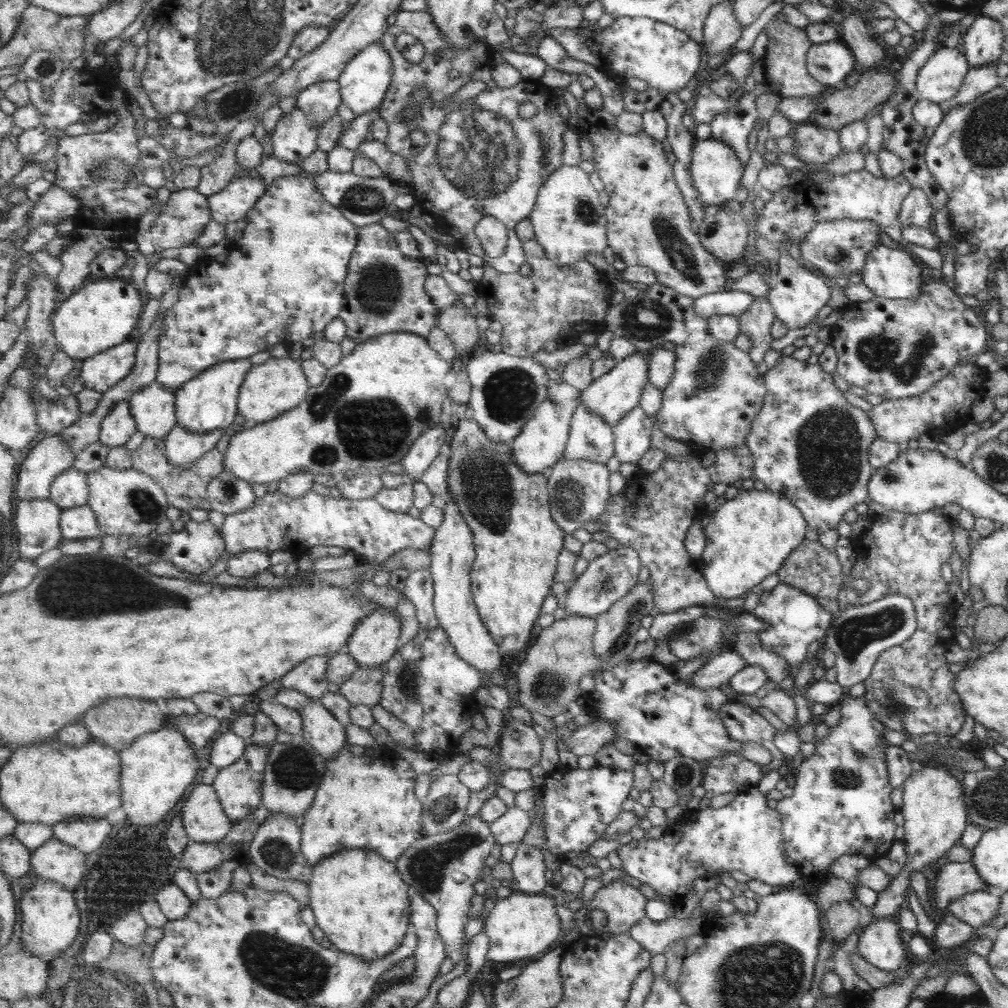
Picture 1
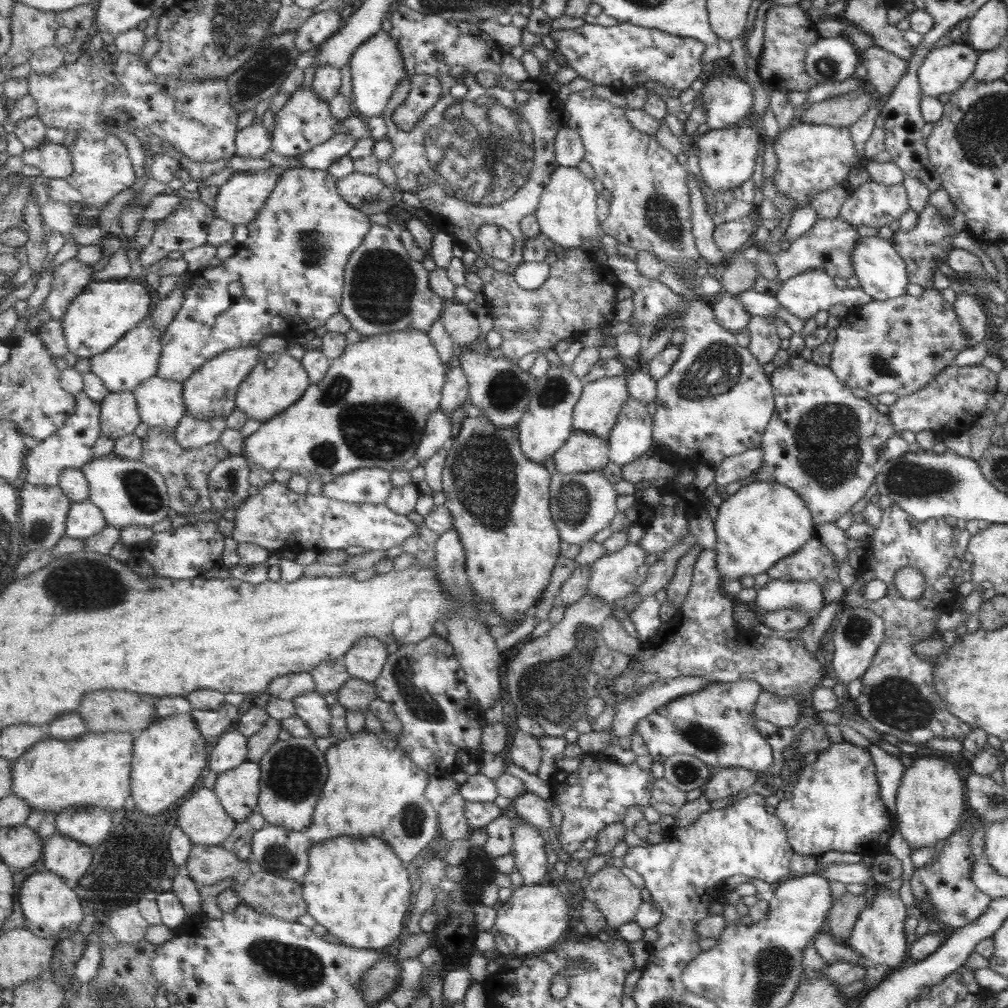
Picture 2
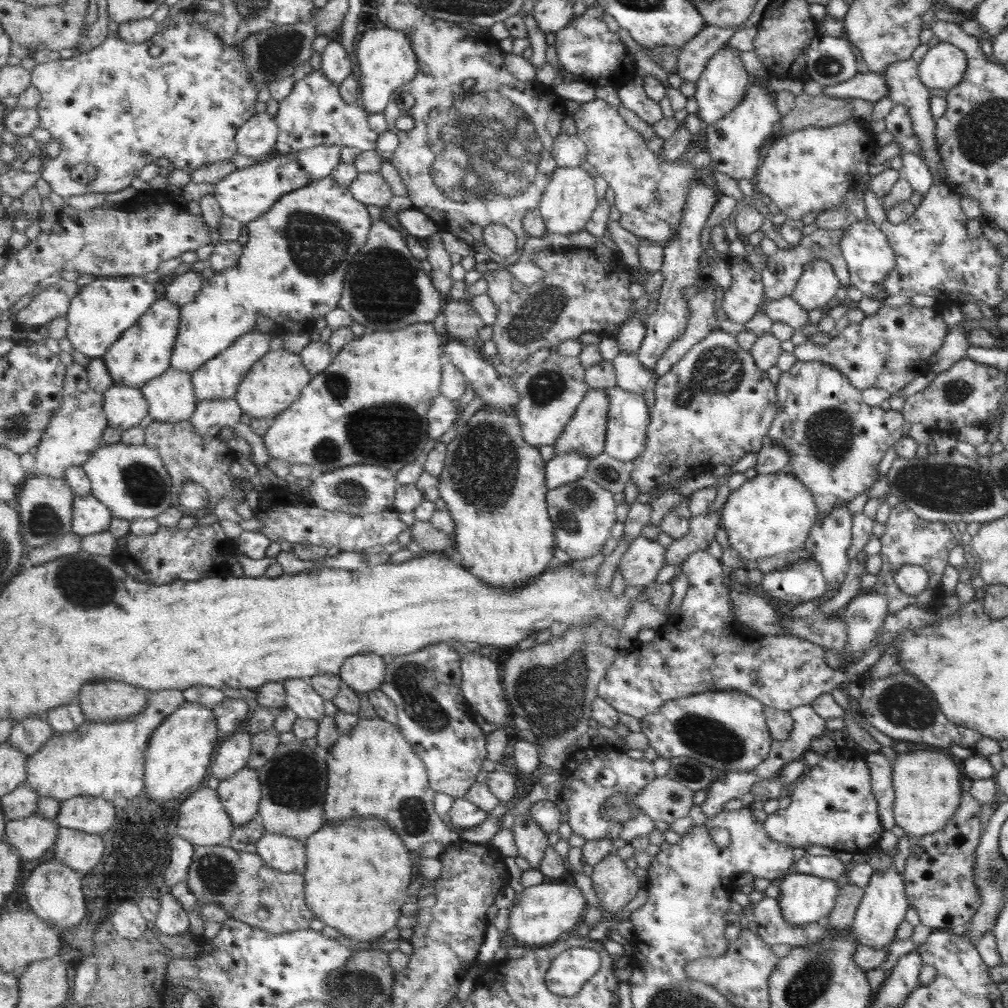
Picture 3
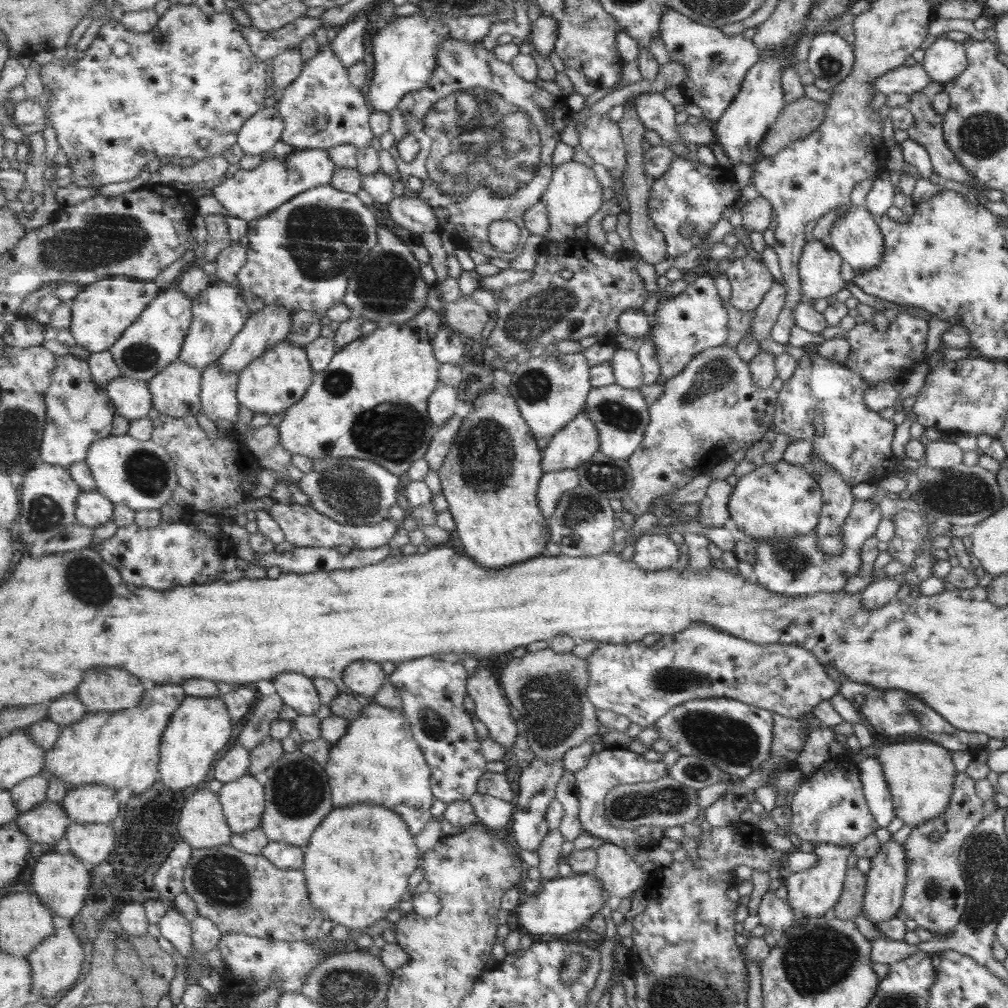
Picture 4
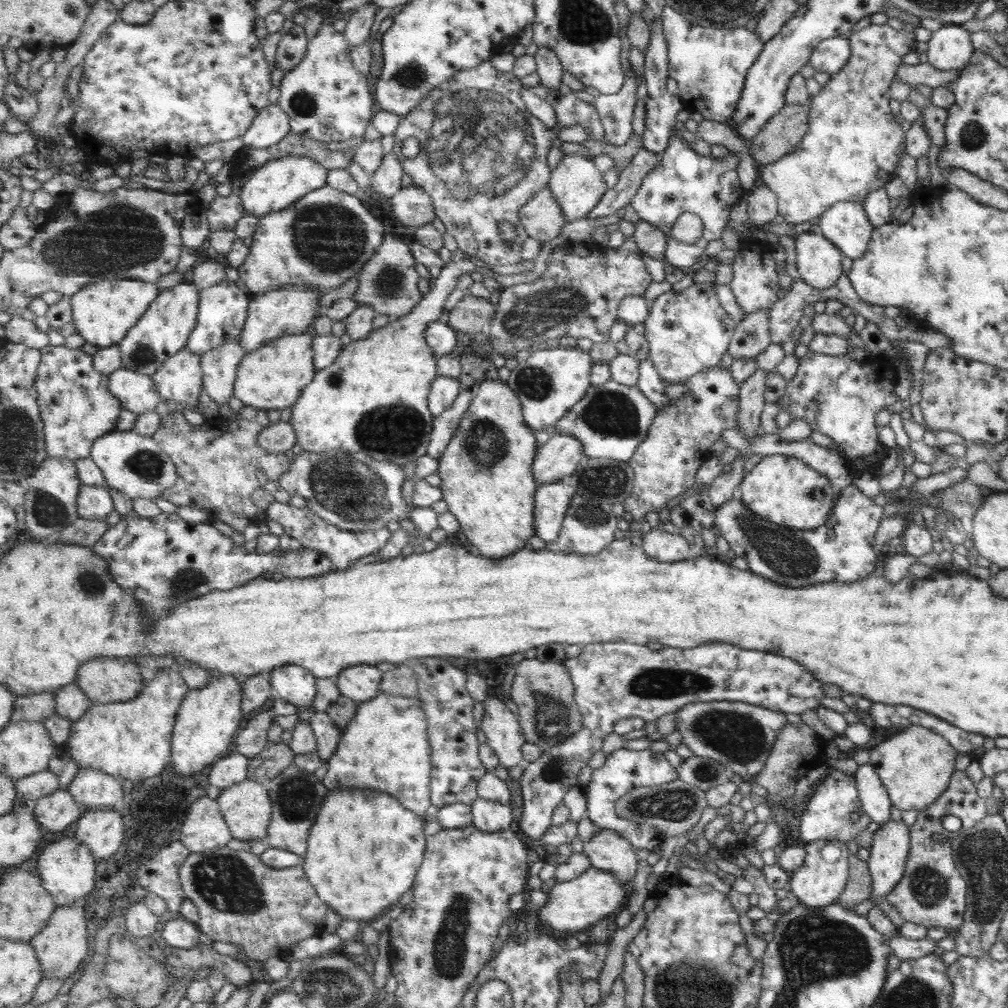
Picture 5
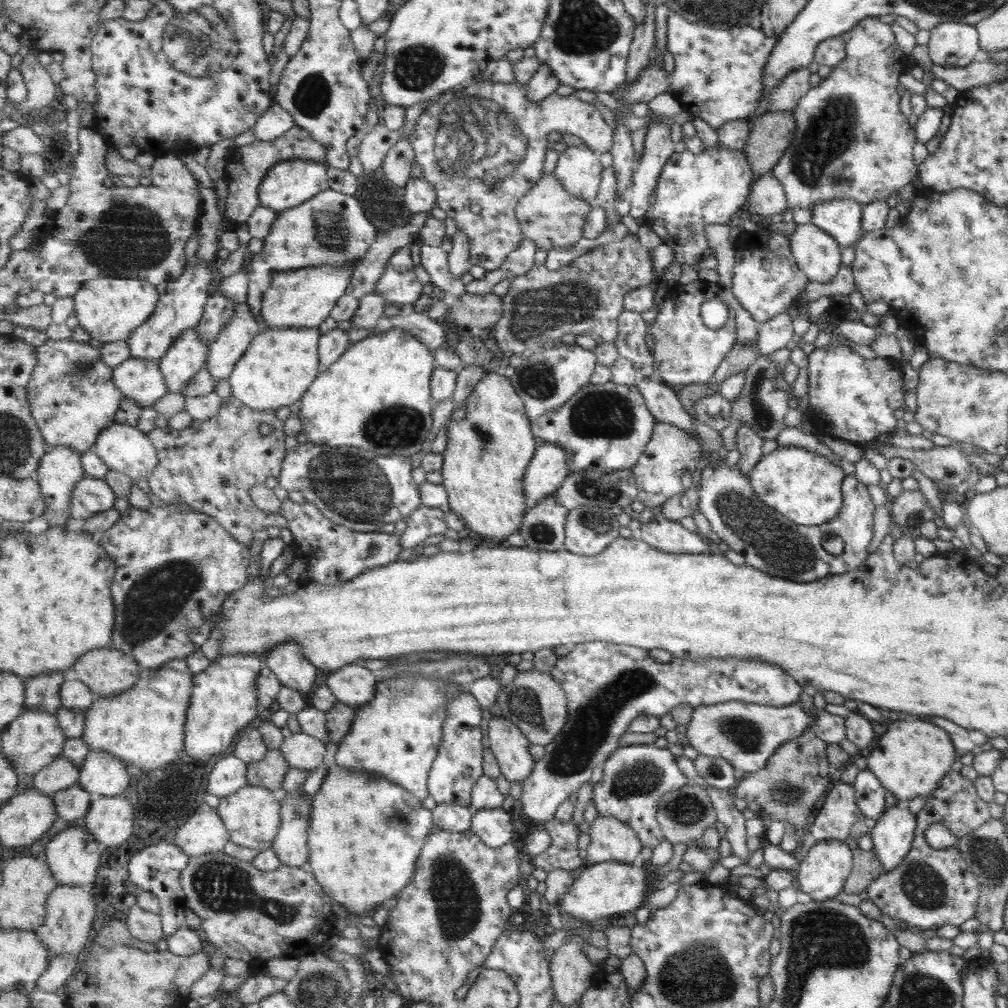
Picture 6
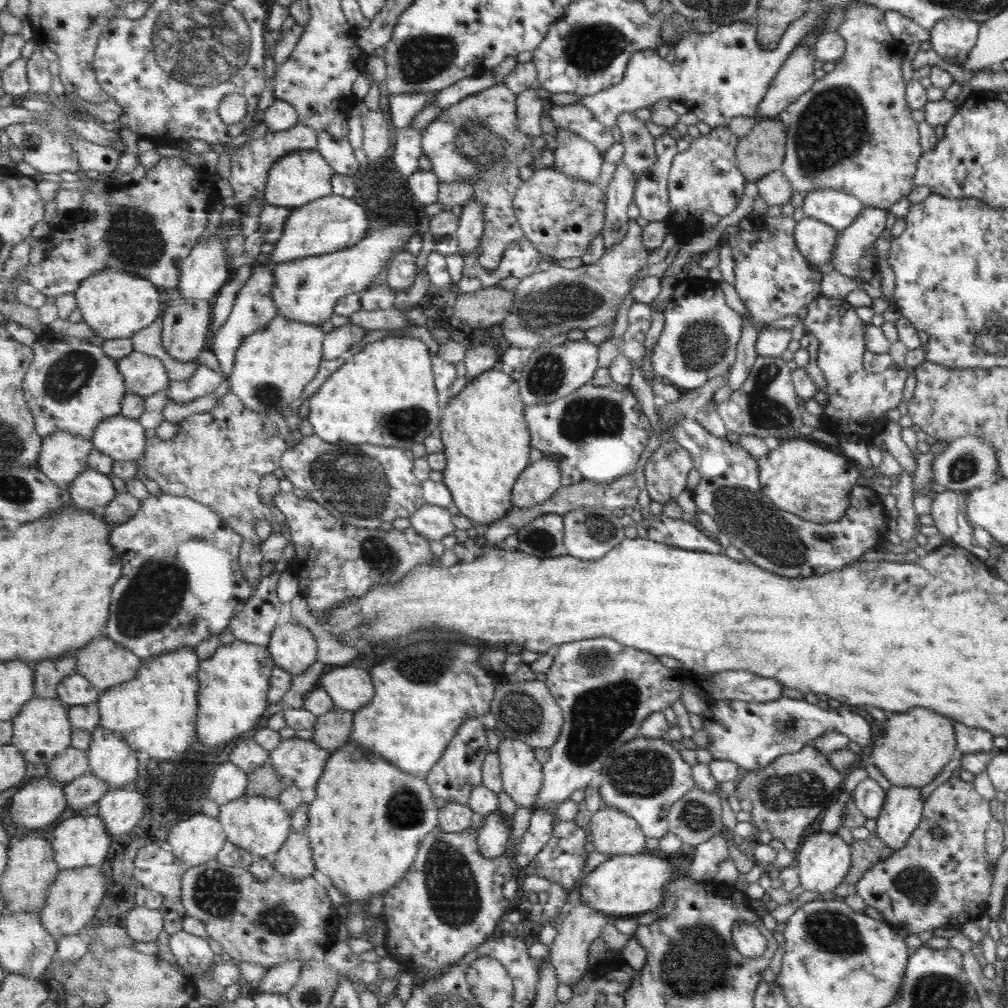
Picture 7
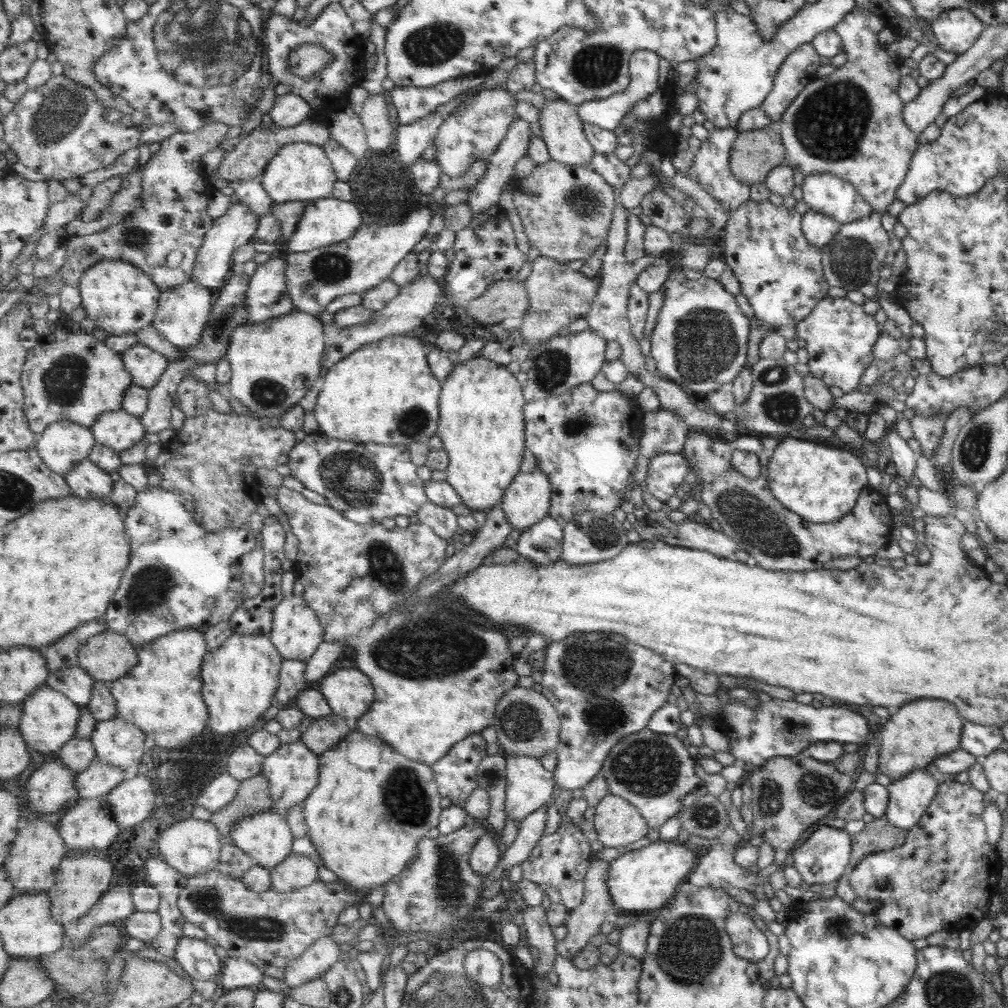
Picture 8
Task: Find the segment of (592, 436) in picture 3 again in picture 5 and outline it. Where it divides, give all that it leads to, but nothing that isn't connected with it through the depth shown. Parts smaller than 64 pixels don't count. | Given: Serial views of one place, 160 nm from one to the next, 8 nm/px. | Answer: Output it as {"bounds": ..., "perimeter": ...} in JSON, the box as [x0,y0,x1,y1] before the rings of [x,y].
{"bounds":[532,433,588,485],"perimeter":[[[551,433],[550,438],[539,446],[532,471],[539,485],[563,481],[588,458],[584,444],[572,434]]]}

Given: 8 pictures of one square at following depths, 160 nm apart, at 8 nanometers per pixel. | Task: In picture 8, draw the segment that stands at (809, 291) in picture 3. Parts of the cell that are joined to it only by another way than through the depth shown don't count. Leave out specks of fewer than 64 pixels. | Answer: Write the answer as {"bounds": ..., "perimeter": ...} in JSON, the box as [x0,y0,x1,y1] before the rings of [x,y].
{"bounds":[800,209,839,251],"perimeter":[[[807,209],[802,214],[800,222],[801,236],[807,240],[811,248],[822,251],[823,248],[832,240],[832,237],[839,229],[839,223],[830,219],[827,215]]]}

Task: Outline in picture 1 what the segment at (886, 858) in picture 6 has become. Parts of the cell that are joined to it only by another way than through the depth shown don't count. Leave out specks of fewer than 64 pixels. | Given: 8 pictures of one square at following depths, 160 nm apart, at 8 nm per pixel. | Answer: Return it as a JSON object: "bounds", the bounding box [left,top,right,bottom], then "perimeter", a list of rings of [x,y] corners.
{"bounds":[856,916,907,972],"perimeter":[[[894,916],[881,917],[862,926],[856,942],[856,953],[872,964],[875,968],[885,972],[893,972],[907,963],[907,950],[900,939],[900,932]]]}

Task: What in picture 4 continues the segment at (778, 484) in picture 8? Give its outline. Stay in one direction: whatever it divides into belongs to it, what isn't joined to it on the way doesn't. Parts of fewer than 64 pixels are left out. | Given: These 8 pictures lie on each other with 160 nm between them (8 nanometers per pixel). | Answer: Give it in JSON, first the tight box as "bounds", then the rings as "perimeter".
{"bounds":[727,459,821,543],"perimeter":[[[780,459],[776,463],[763,463],[760,467],[736,479],[737,482],[728,498],[727,512],[729,512],[729,520],[735,526],[735,533],[741,539],[751,543],[779,537],[790,539],[794,536],[807,535],[816,528],[821,508],[821,493],[815,477],[807,468],[789,464]]]}

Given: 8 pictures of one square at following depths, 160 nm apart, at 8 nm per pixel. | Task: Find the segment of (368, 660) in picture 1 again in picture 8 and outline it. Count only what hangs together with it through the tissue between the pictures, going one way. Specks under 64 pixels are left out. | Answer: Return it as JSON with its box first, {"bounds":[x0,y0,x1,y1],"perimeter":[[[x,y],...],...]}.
{"bounds":[319,666,376,722],"perimeter":[[[356,666],[334,671],[319,682],[319,690],[330,704],[332,713],[351,722],[361,719],[376,699],[372,680]]]}

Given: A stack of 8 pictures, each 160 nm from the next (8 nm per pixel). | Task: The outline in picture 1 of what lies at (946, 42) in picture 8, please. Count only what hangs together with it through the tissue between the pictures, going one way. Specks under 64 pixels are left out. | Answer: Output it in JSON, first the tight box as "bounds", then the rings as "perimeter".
{"bounds":[916,46,967,105],"perimeter":[[[943,46],[934,50],[917,71],[916,91],[921,99],[936,105],[943,100],[953,100],[967,71],[964,54]]]}

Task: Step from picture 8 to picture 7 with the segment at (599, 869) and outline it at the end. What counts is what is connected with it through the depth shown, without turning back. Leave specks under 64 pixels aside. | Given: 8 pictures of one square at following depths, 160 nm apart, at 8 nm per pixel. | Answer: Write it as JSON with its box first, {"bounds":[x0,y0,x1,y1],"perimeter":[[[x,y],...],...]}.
{"bounds":[549,903,608,988],"perimeter":[[[580,903],[575,905],[559,924],[557,935],[551,945],[549,954],[555,965],[560,982],[573,988],[588,973],[589,951],[594,940],[602,935],[604,924],[608,923],[608,915],[592,909],[592,906]]]}

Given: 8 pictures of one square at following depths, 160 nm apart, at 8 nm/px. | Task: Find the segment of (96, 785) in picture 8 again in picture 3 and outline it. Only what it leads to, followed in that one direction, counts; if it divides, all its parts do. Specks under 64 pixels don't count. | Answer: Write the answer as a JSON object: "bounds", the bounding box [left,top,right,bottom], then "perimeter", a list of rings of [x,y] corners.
{"bounds":[5,813,60,860],"perimeter":[[[33,813],[8,821],[5,838],[17,850],[21,860],[35,860],[54,847],[60,827],[57,821]]]}

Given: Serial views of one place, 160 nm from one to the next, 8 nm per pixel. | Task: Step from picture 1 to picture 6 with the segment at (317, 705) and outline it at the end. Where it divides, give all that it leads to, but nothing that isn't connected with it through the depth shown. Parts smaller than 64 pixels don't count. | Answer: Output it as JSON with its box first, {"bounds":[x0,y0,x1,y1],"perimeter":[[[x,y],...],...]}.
{"bounds":[263,641,320,697],"perimeter":[[[297,641],[278,644],[263,659],[283,686],[290,686],[307,697],[320,681],[318,668],[304,655]]]}

